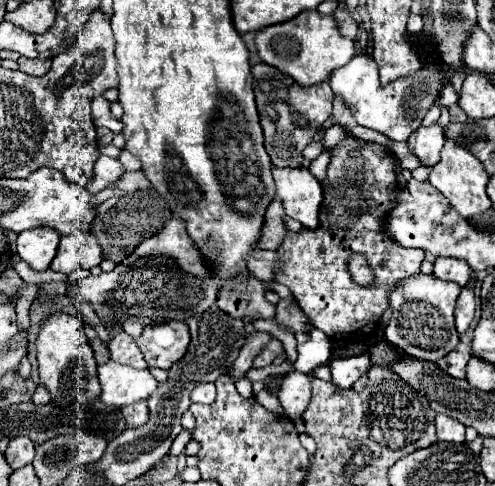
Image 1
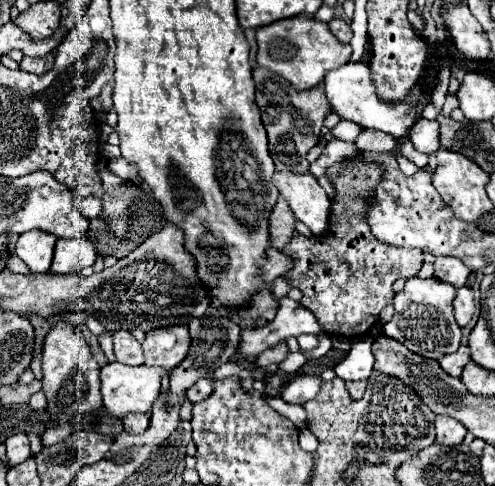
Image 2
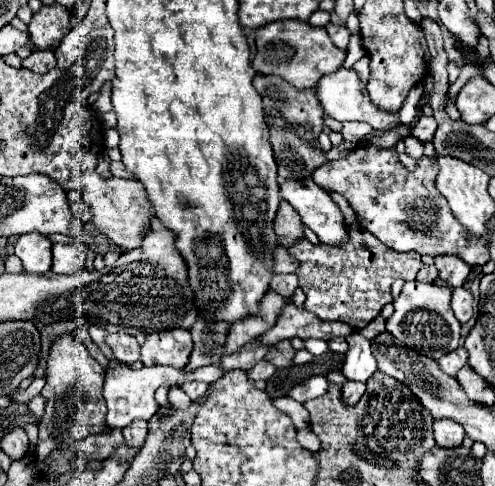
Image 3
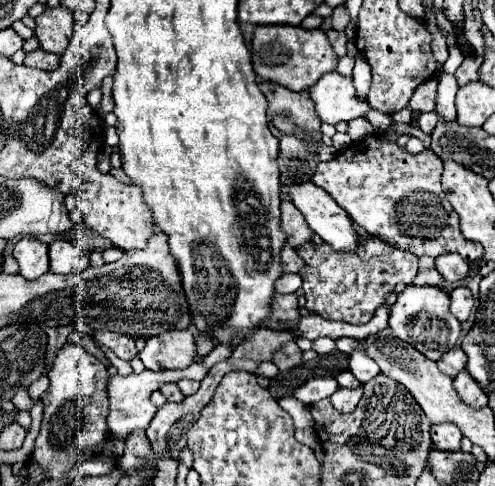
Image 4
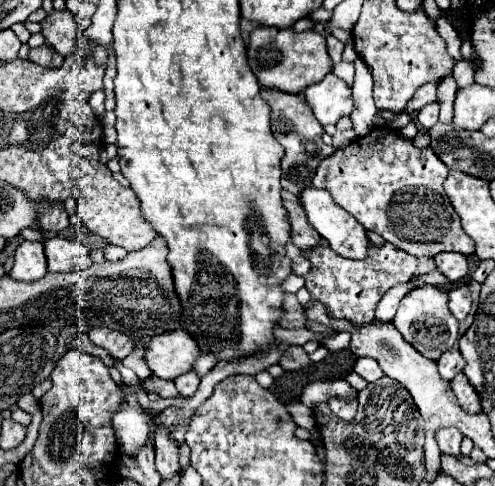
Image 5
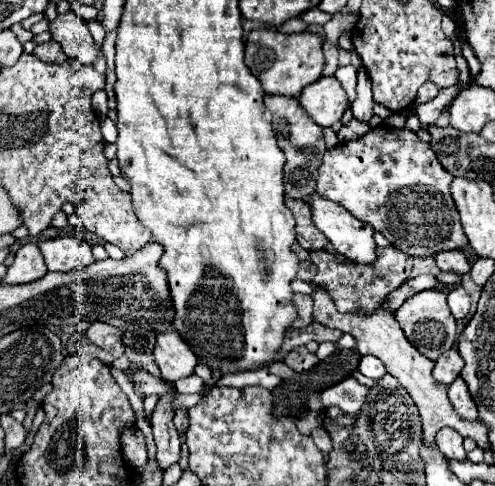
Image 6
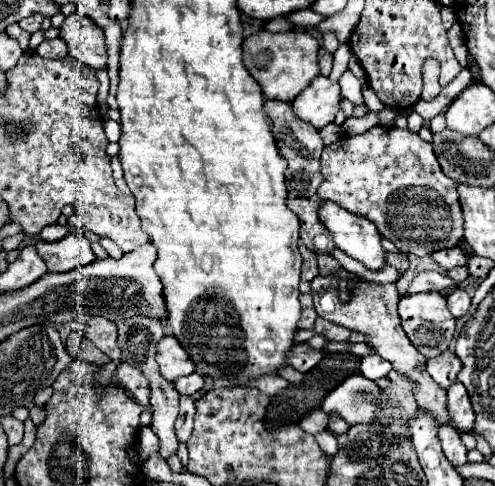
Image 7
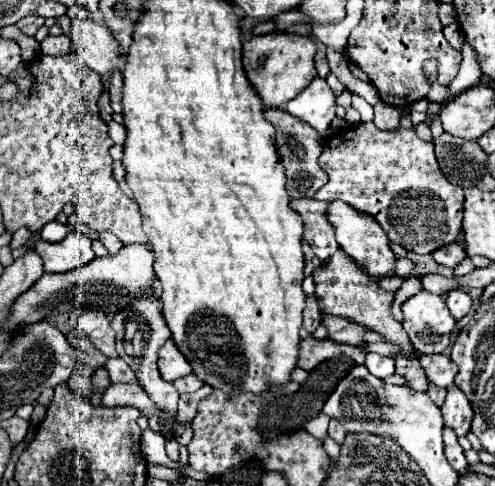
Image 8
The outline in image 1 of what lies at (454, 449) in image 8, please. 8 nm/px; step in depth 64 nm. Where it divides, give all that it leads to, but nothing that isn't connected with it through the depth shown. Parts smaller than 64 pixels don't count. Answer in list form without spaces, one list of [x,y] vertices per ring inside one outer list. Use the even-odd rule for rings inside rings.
[[[438,414],[436,416],[436,432],[438,432],[438,440],[440,442],[464,442],[464,432],[466,426],[450,416]]]

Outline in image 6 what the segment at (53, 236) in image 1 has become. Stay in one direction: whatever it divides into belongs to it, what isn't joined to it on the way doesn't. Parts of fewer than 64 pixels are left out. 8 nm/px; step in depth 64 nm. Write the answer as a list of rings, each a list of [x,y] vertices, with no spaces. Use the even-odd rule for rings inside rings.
[[[24,244],[8,268],[8,274],[2,278],[4,284],[28,284],[42,278],[48,272],[44,258],[36,244]]]

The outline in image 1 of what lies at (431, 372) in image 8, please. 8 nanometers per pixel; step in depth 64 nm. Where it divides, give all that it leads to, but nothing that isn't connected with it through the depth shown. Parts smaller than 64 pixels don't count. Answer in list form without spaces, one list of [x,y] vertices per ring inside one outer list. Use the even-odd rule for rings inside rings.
[[[460,344],[454,352],[438,360],[438,366],[450,374],[452,378],[464,378],[464,368],[472,356],[472,348],[468,344]]]

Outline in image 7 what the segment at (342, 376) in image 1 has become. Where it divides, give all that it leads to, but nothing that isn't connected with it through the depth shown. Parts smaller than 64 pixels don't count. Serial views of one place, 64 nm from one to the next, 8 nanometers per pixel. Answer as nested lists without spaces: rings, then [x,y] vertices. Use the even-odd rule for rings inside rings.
[[[378,354],[364,356],[364,360],[360,364],[360,372],[364,372],[364,376],[368,376],[370,380],[380,380],[380,378],[388,376],[390,370],[392,370],[392,364],[388,360],[380,358]]]

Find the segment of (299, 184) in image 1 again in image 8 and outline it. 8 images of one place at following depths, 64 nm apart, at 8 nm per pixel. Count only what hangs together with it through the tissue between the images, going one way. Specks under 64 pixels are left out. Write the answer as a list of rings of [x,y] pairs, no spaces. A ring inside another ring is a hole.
[[[334,200],[328,208],[328,218],[332,222],[332,226],[336,228],[336,242],[340,244],[340,248],[352,258],[356,260],[360,266],[364,266],[368,270],[368,274],[372,278],[376,278],[378,286],[386,292],[396,292],[402,288],[404,278],[394,276],[394,264],[396,264],[396,256],[390,248],[390,240],[384,232],[384,228],[374,220],[374,216],[364,214],[356,208],[352,208],[350,204],[344,204],[342,200]]]

